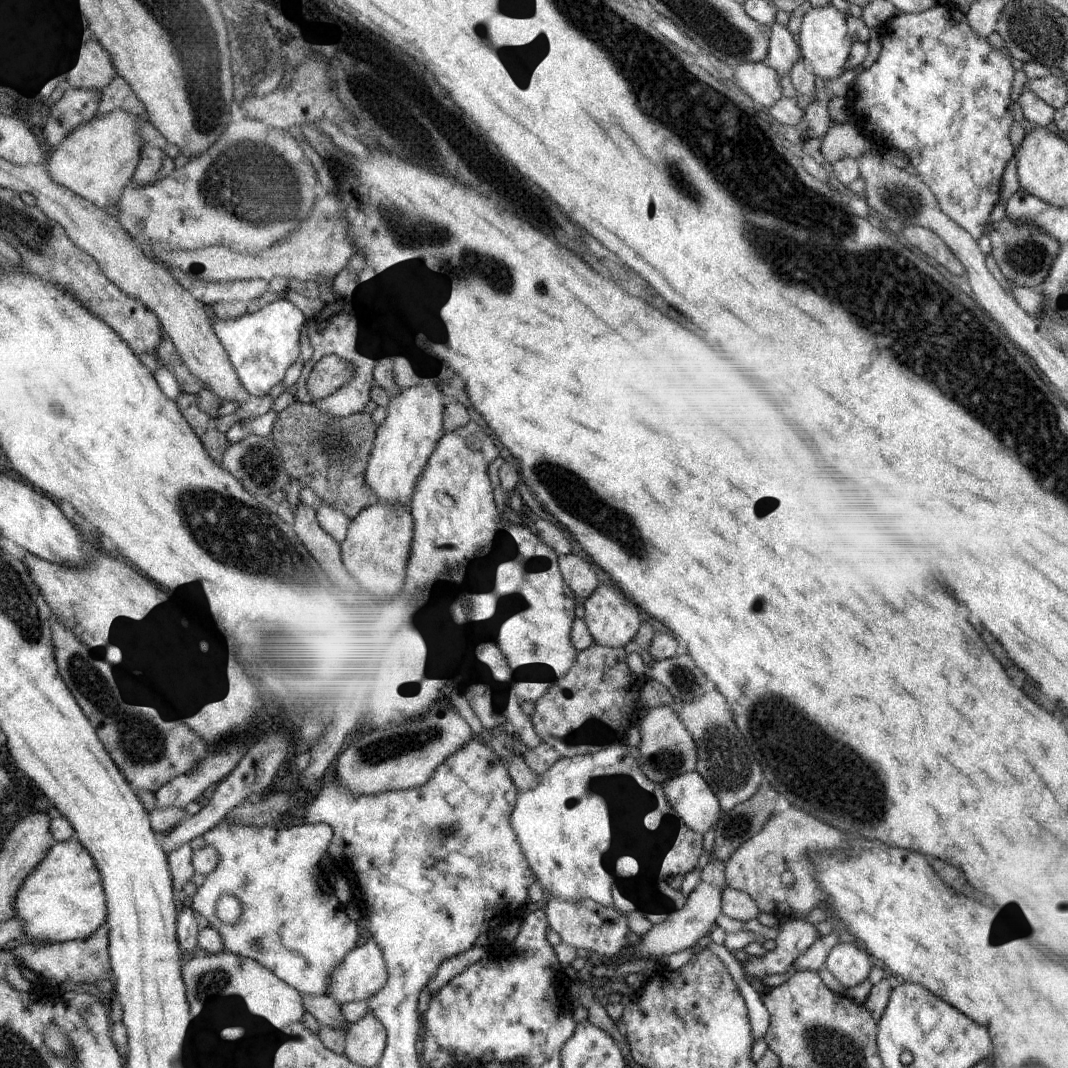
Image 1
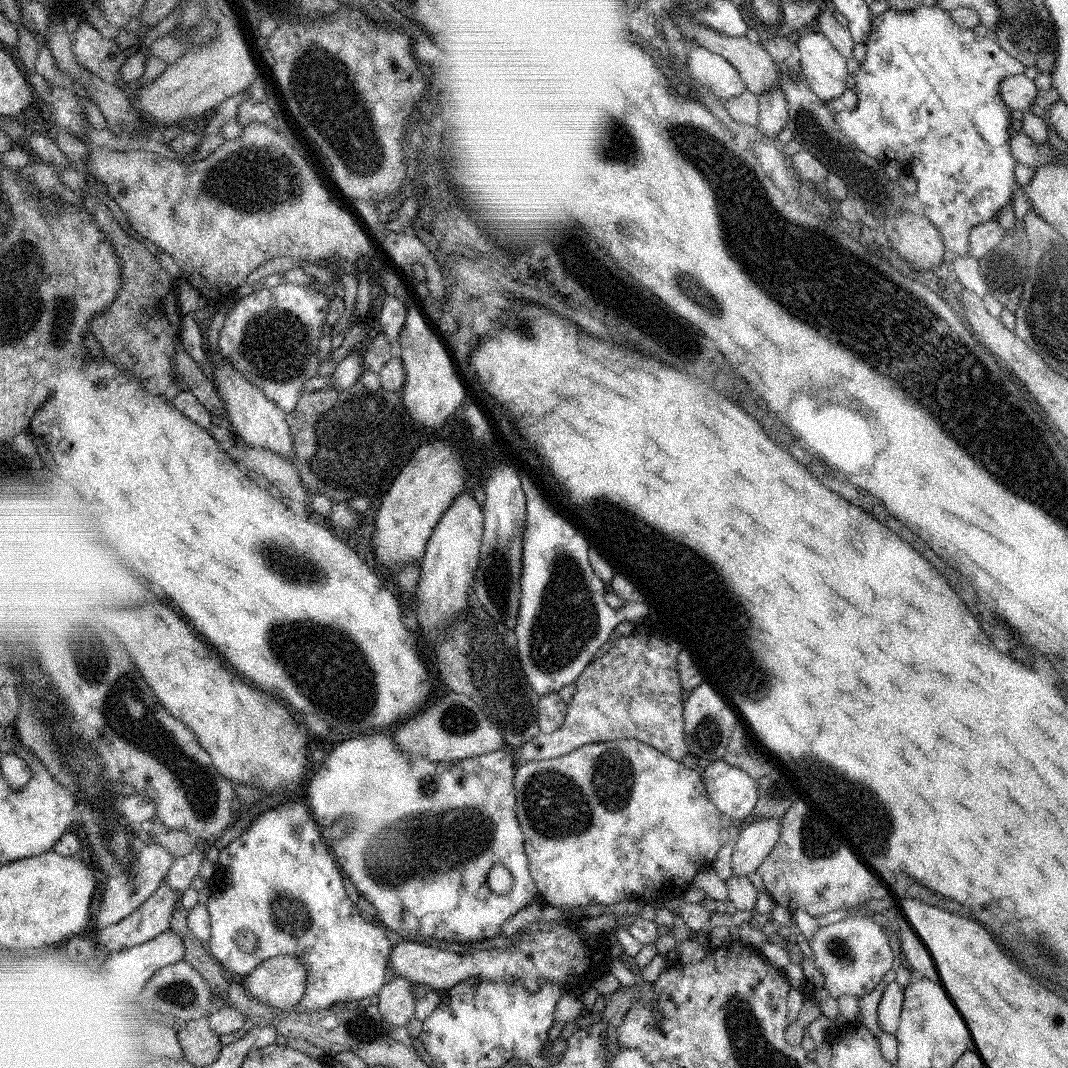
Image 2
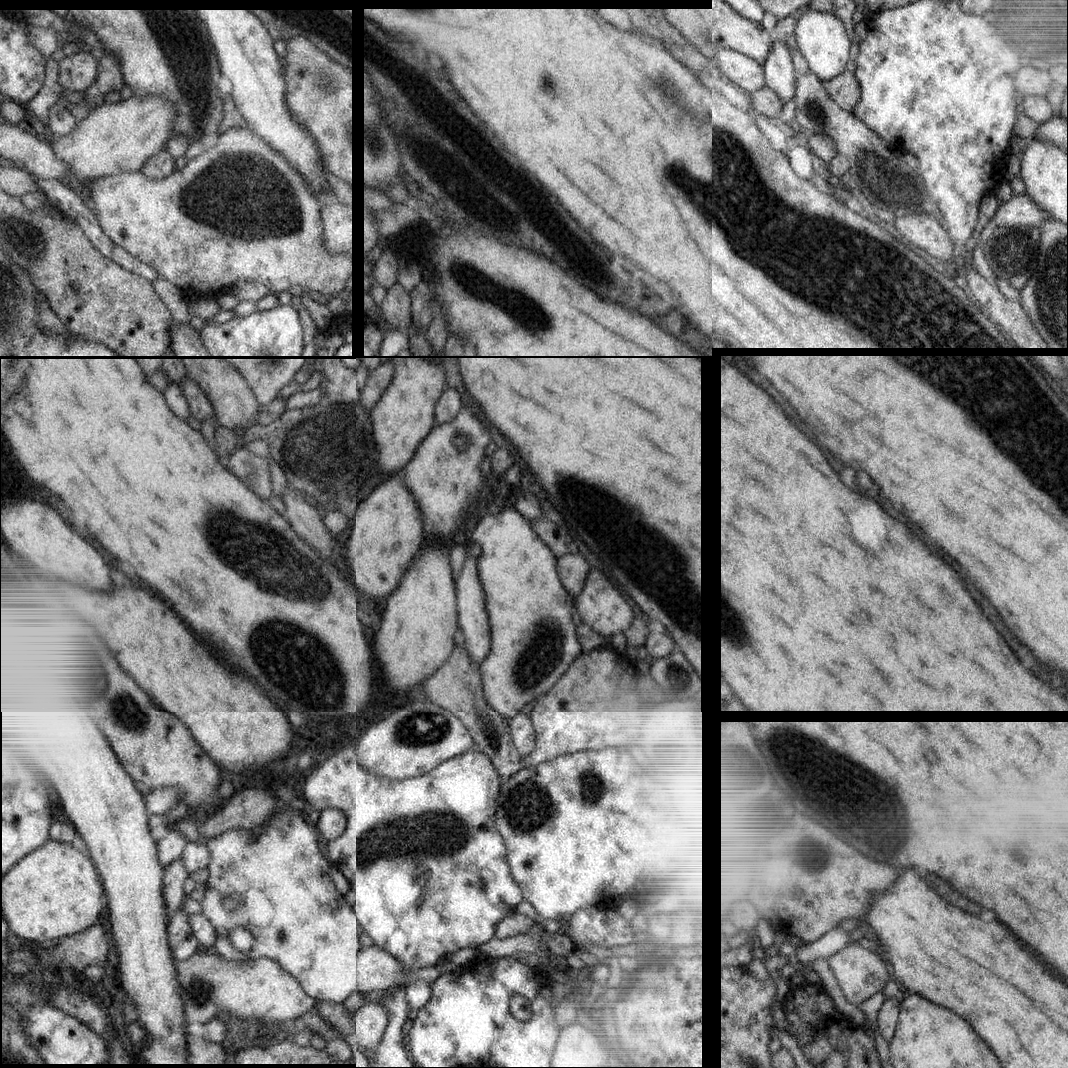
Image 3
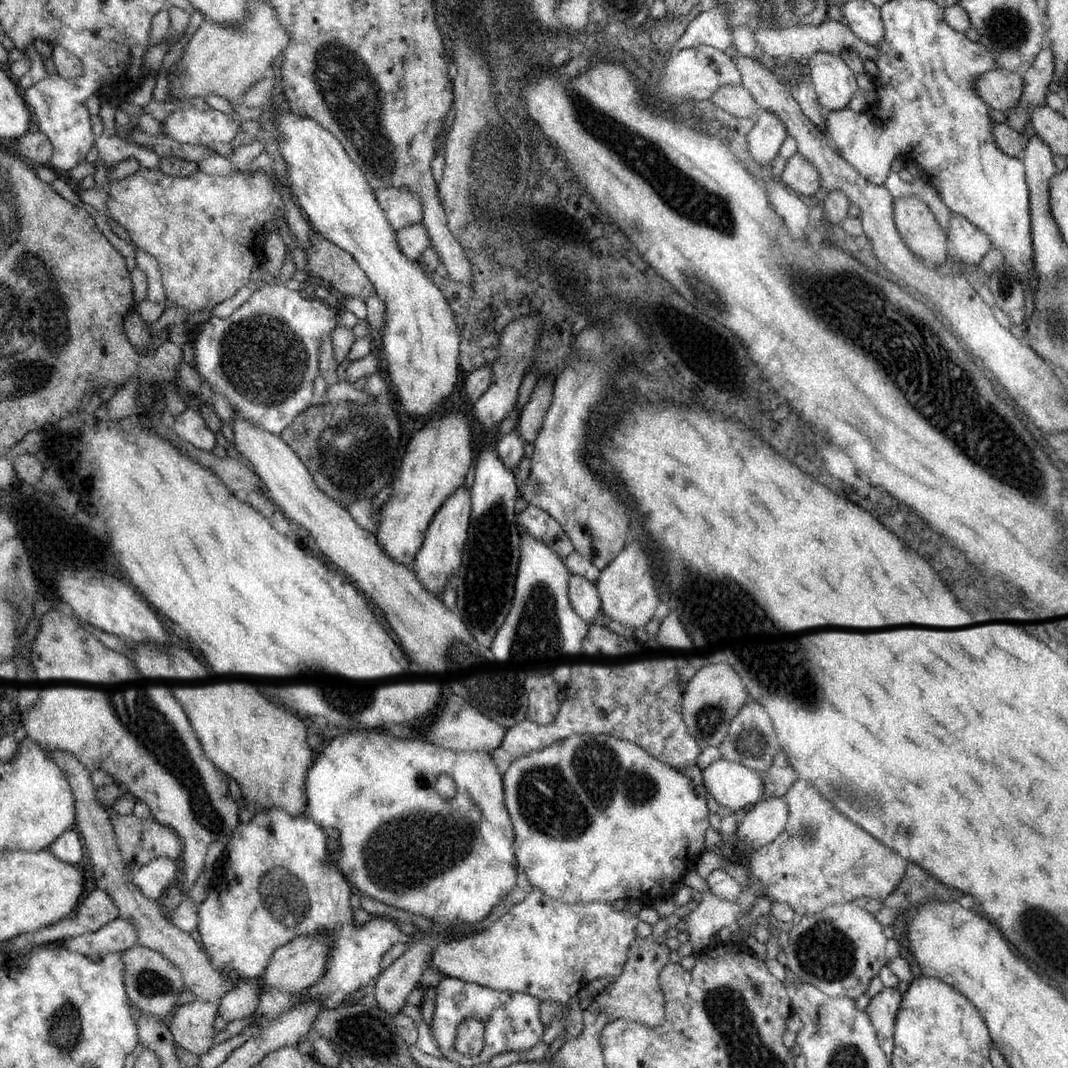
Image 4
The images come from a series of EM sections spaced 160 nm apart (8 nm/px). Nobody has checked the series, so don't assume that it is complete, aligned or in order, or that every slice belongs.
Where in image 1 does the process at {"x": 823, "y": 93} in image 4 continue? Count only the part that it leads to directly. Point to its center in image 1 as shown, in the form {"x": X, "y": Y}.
{"x": 823, "y": 40}

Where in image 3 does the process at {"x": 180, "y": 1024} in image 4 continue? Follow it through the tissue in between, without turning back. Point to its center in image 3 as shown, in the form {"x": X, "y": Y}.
{"x": 208, "y": 1058}

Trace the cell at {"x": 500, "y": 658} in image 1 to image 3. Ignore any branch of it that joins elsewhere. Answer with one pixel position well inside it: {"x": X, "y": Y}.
{"x": 473, "y": 622}

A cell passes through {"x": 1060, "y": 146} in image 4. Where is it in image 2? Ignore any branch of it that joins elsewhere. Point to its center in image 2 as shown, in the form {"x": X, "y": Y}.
{"x": 1062, "y": 118}

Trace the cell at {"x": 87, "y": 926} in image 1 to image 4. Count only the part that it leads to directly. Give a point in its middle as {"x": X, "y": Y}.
{"x": 0, "y": 897}

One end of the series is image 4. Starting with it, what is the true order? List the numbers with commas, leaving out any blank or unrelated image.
4, 2, 3, 1

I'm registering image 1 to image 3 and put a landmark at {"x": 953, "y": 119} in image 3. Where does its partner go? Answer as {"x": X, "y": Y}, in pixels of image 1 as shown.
{"x": 954, "y": 128}

